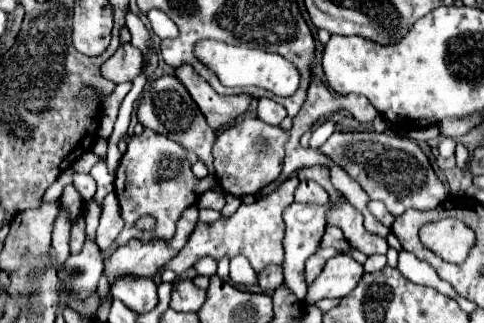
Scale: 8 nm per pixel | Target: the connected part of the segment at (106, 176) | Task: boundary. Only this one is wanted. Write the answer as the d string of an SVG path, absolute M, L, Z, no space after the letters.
M98 161L98 163L92 167L90 175L92 175L92 177L94 177L94 181L98 183L98 191L96 191L94 199L102 205L102 201L104 201L106 193L114 191L114 177L108 173L108 169L106 169L106 163L104 163L104 161Z

